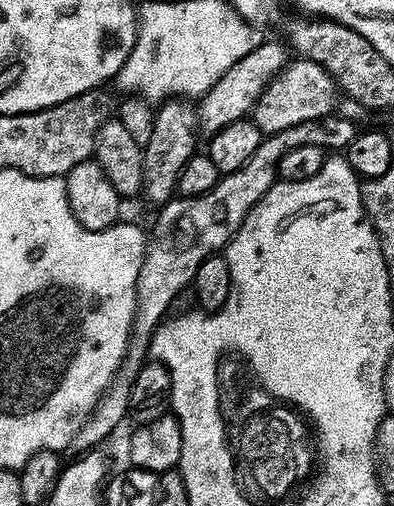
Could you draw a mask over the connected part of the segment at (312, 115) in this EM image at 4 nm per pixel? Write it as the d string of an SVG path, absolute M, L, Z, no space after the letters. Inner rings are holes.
M298 59L287 65L284 72L269 85L266 93L258 100L258 107L254 110L252 117L257 125L262 128L263 134L276 134L288 131L292 127L299 127L300 124L312 123L335 116L337 109L334 108L338 105L338 97L340 98L338 84L334 81L332 75L328 75L328 71L324 71L324 67L305 59Z

